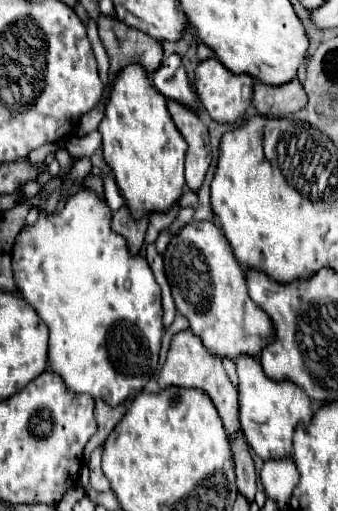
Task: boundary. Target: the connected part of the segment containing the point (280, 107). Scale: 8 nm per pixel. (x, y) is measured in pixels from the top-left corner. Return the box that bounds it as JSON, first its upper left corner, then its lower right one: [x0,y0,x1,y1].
[254,79,308,117]

